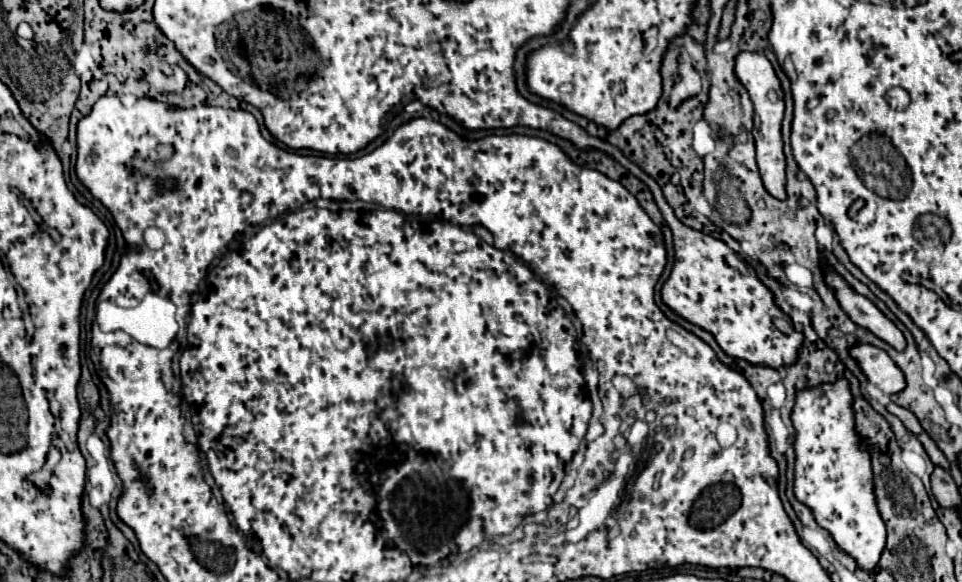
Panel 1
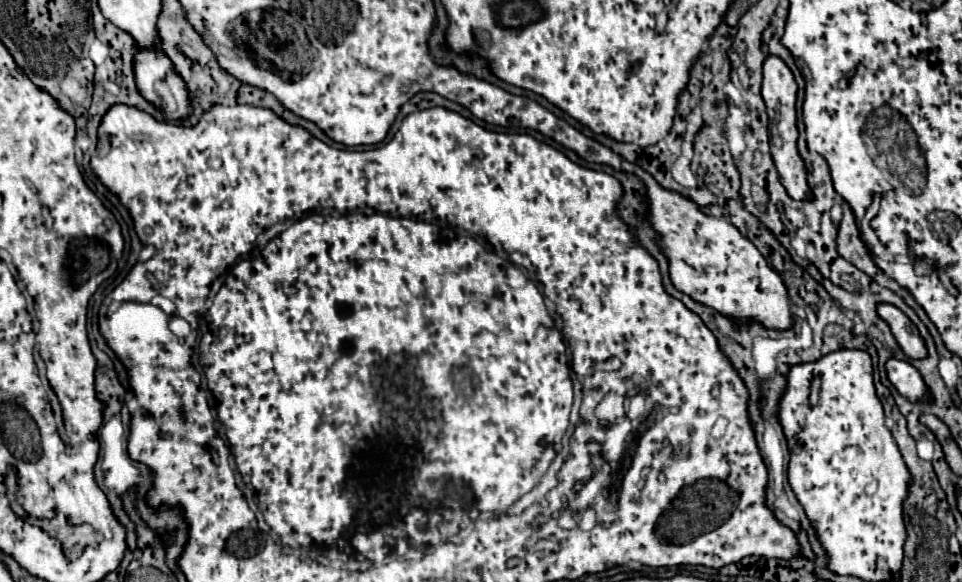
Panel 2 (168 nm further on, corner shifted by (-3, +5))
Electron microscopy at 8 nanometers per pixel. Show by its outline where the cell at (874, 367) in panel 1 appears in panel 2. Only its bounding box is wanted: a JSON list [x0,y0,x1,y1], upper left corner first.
[886,358,926,402]

